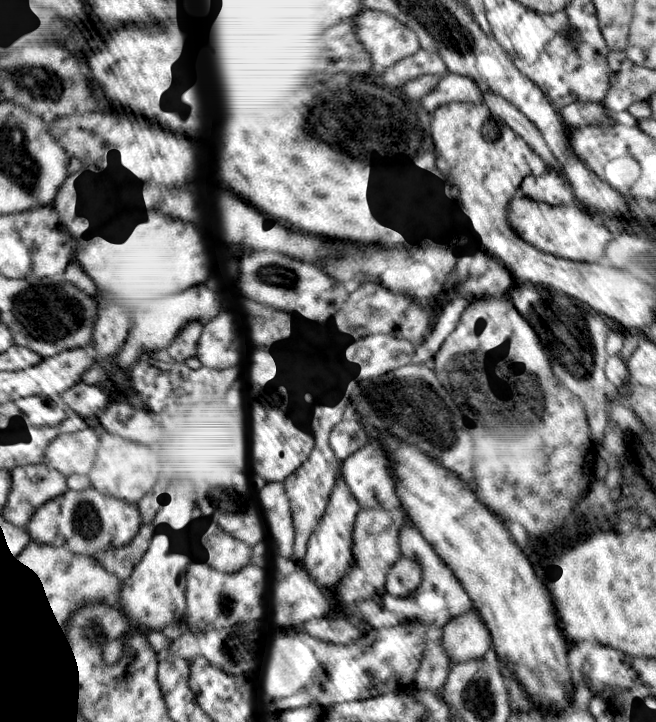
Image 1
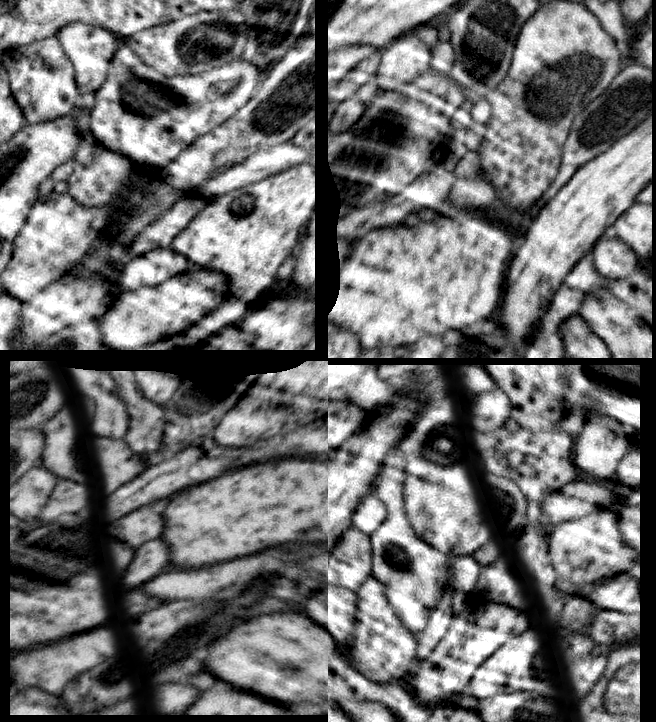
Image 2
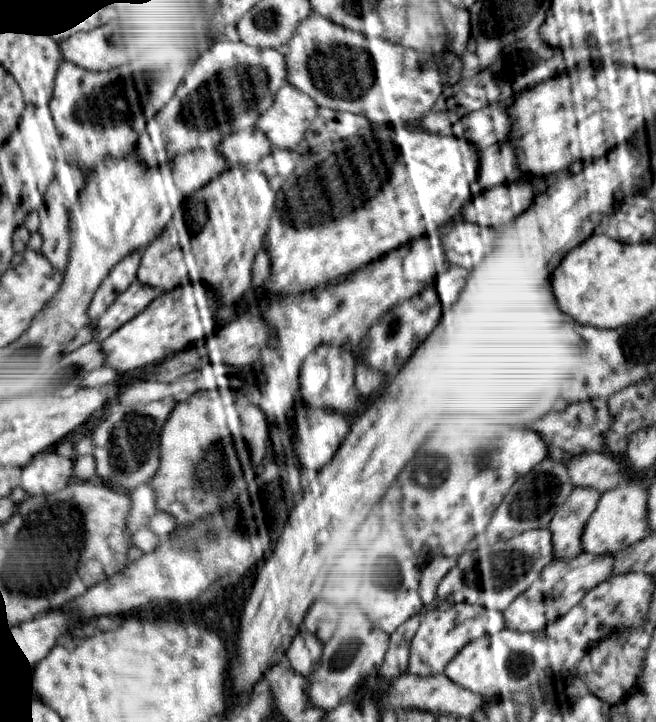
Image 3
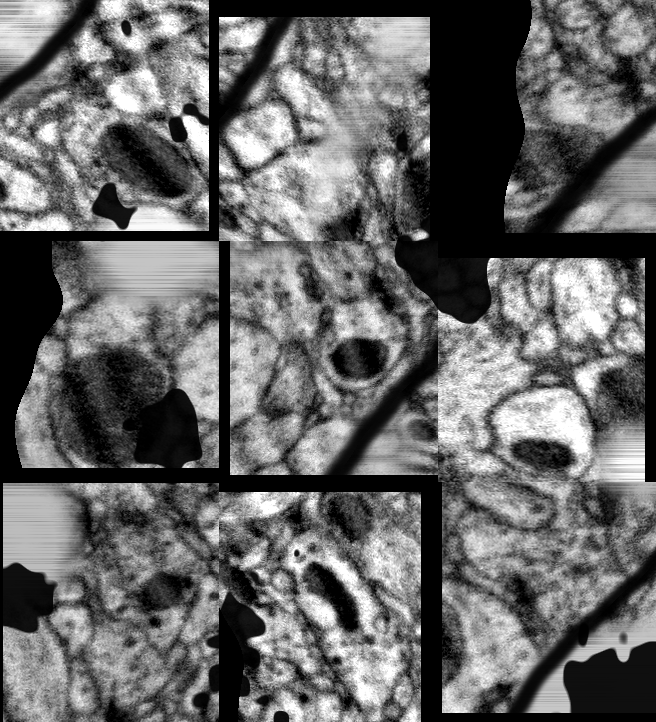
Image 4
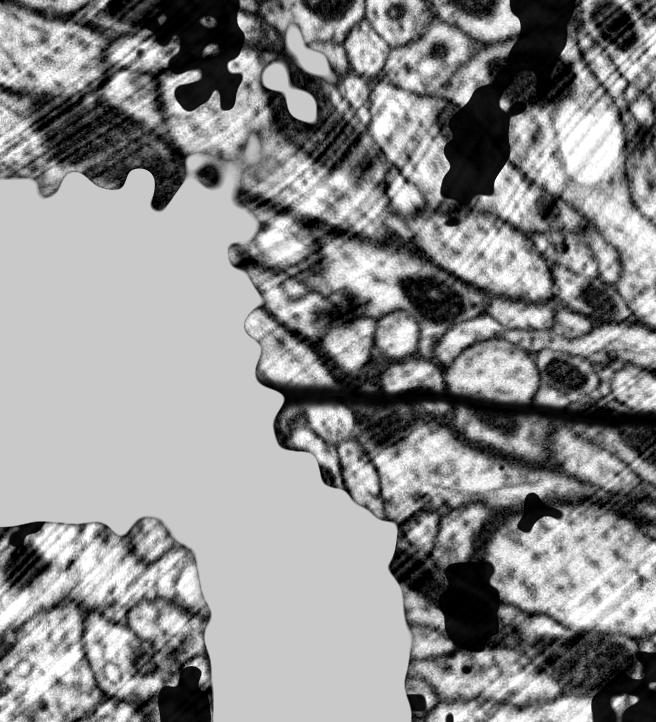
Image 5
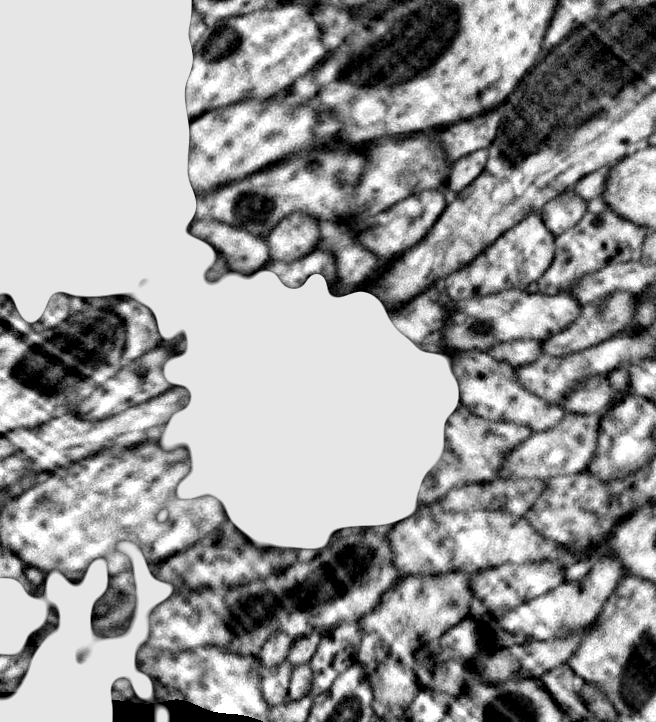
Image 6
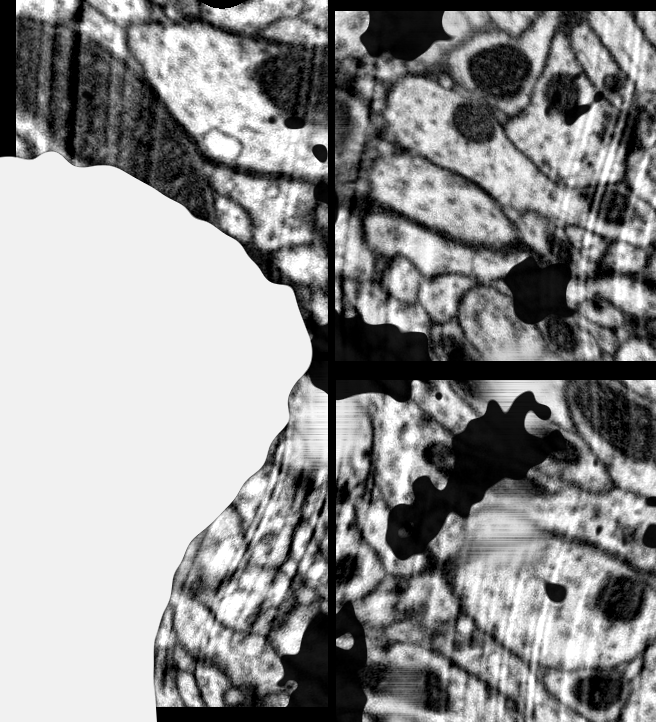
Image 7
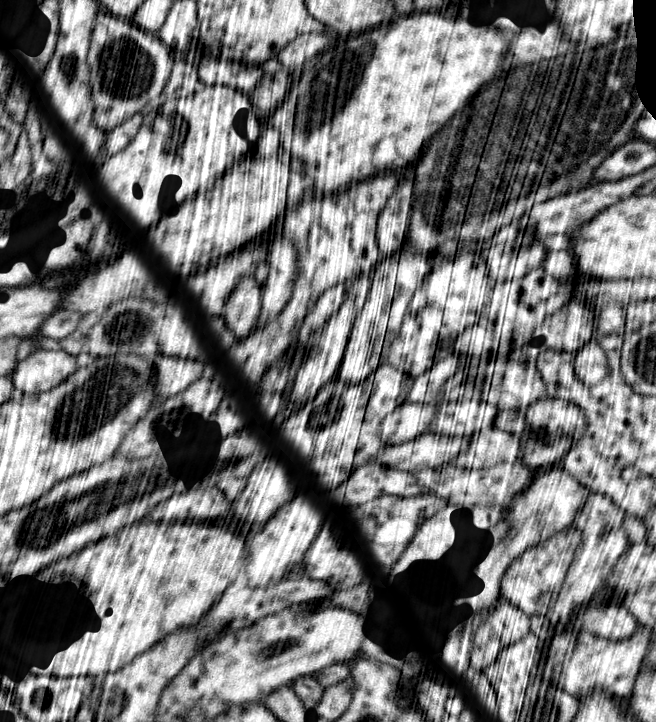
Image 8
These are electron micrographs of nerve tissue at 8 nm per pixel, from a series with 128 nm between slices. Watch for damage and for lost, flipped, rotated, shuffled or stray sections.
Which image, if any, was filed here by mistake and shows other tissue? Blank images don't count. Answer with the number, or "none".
4

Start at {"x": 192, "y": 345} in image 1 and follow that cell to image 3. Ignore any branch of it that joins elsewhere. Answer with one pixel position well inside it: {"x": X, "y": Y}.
{"x": 590, "y": 362}

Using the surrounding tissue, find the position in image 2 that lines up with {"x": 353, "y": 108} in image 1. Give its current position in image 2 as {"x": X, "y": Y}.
{"x": 57, "y": 546}

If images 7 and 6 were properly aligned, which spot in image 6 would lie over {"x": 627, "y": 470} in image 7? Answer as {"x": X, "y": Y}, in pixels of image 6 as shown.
{"x": 76, "y": 387}

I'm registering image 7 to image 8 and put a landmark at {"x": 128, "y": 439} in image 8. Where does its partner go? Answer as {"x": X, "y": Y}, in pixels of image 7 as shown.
{"x": 585, "y": 452}

